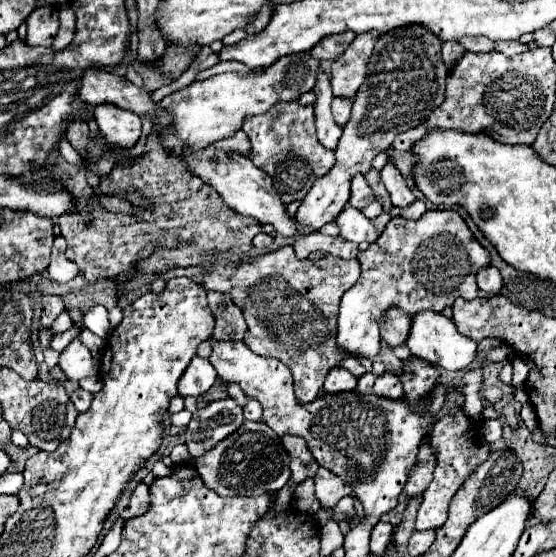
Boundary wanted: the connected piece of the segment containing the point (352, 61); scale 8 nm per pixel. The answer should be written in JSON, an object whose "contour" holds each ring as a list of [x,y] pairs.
{"contour":[[[379,32],[359,34],[349,44],[349,48],[333,62],[331,86],[335,96],[355,96],[359,86],[363,84],[363,78],[367,76],[367,62],[371,60],[379,36]]]}

